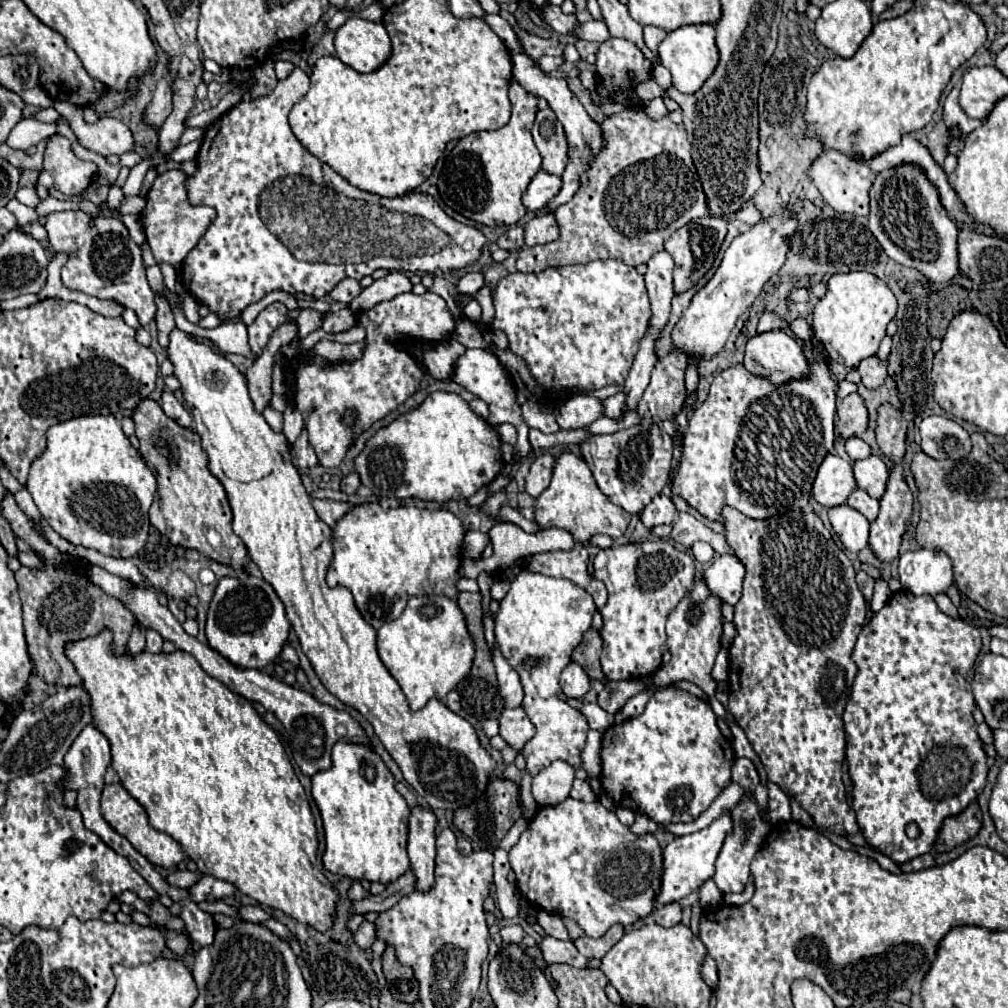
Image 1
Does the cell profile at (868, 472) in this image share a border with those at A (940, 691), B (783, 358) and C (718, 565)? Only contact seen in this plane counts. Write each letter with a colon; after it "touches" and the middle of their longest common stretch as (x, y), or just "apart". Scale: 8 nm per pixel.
A: apart
B: apart
C: apart

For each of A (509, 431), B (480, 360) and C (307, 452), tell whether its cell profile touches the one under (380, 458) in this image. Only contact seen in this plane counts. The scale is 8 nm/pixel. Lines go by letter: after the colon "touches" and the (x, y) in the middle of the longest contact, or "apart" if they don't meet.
A: touches (498, 434)
B: touches (490, 424)
C: apart

